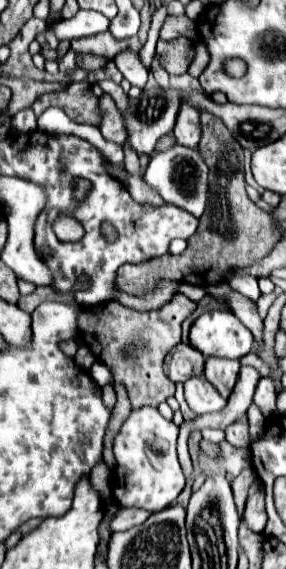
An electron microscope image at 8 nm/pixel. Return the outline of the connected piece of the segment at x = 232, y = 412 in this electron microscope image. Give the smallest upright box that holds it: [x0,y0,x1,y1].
[177,366,261,496]

